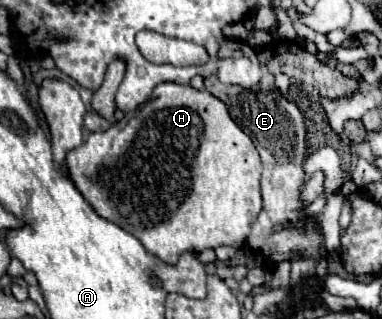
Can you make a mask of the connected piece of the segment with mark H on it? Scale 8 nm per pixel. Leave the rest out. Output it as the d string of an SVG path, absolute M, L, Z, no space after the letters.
M160 83L154 89L152 99L148 103L144 103L142 107L138 107L134 111L134 117L116 135L114 135L114 125L108 131L92 133L80 147L76 147L76 149L72 149L68 153L68 157L64 159L64 169L66 167L68 167L70 181L76 185L76 189L82 193L82 197L92 205L92 209L100 217L124 227L128 233L132 233L136 239L140 239L140 243L146 247L146 251L150 255L158 257L160 261L164 261L168 265L174 265L180 259L180 255L184 255L188 251L200 253L204 249L216 249L216 247L222 247L222 245L230 245L234 249L240 249L242 243L246 241L248 233L250 233L252 221L262 211L262 195L260 195L262 165L260 165L260 155L258 155L252 139L230 119L228 109L226 109L226 105L220 99L212 97L208 91L196 91L190 85Z

